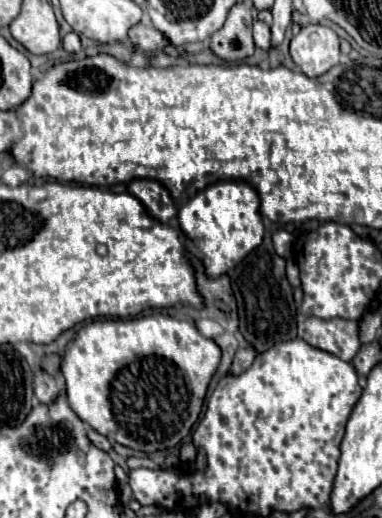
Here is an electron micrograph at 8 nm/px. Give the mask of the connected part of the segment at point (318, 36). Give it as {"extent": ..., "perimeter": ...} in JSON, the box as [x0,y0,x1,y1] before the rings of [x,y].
{"extent":[289,25,339,77],"perimeter":[[[305,25],[291,39],[289,53],[307,77],[319,77],[339,63],[339,37],[331,27]]]}

